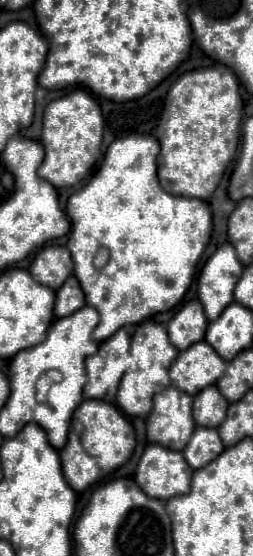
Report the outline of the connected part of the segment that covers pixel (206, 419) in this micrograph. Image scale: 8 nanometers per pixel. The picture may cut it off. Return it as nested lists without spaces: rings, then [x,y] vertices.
[[[206,386],[194,396],[194,420],[198,426],[216,428],[226,418],[228,400],[218,392],[216,386]]]

